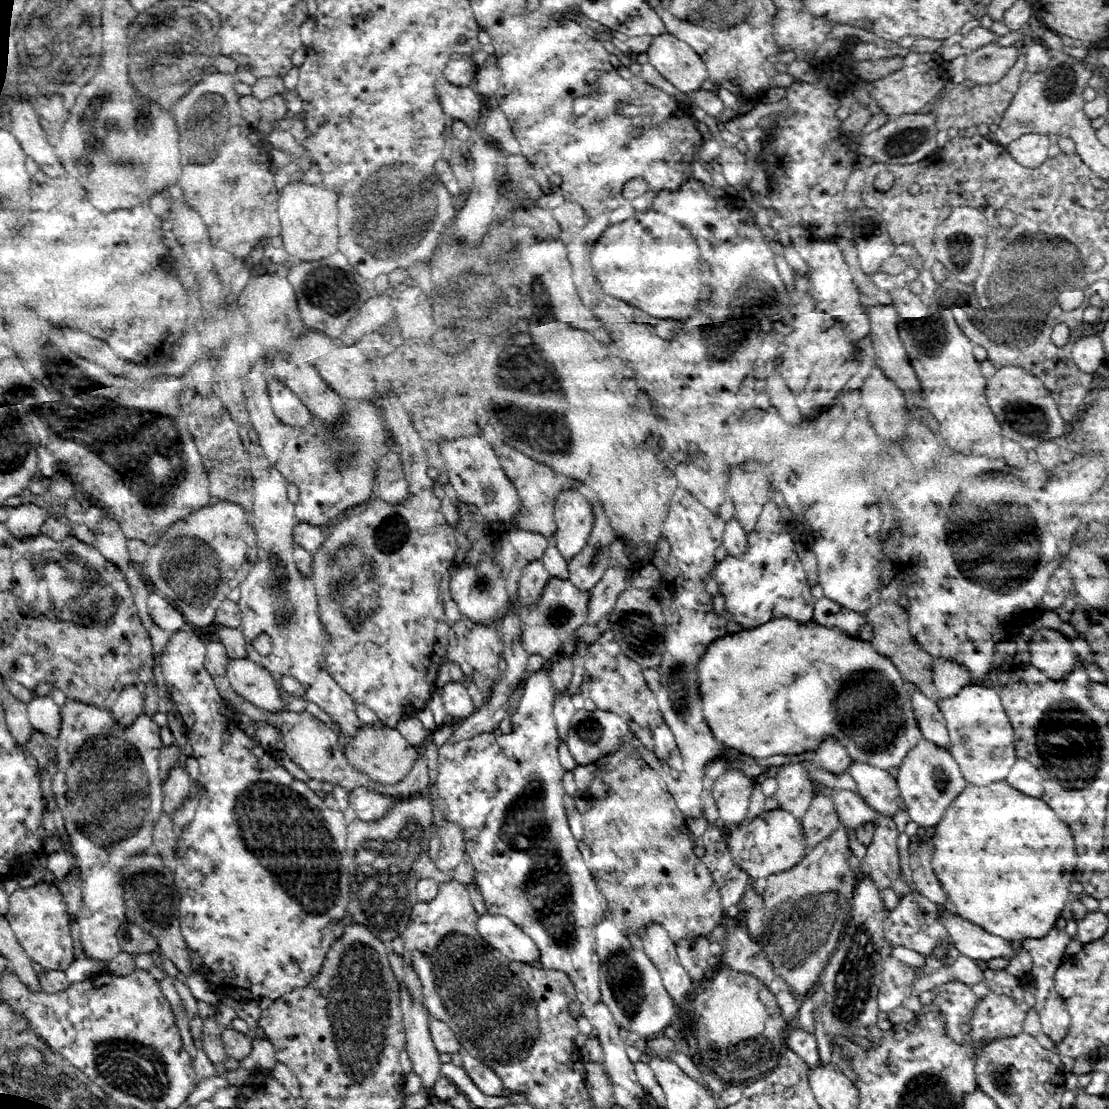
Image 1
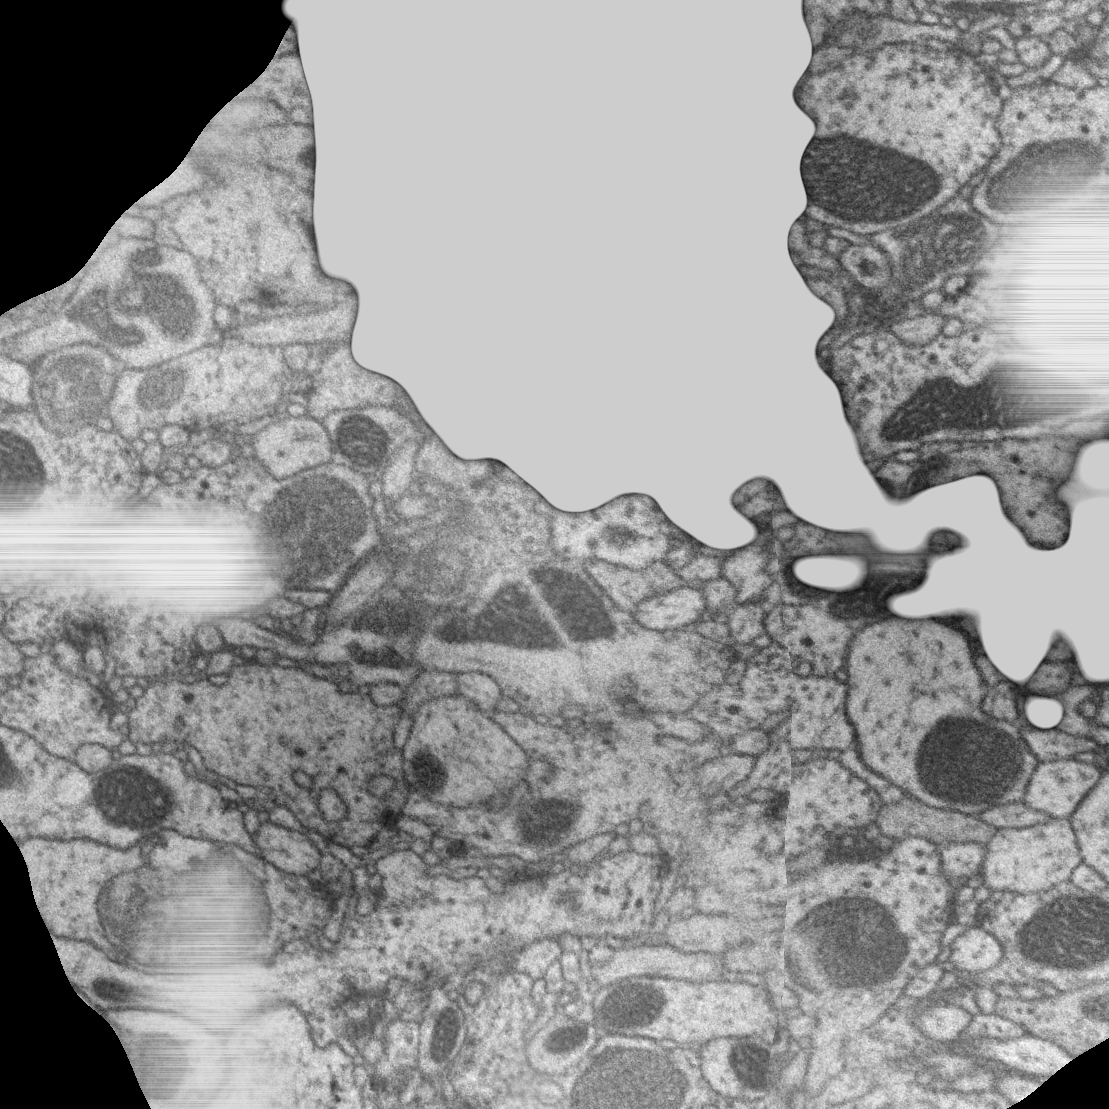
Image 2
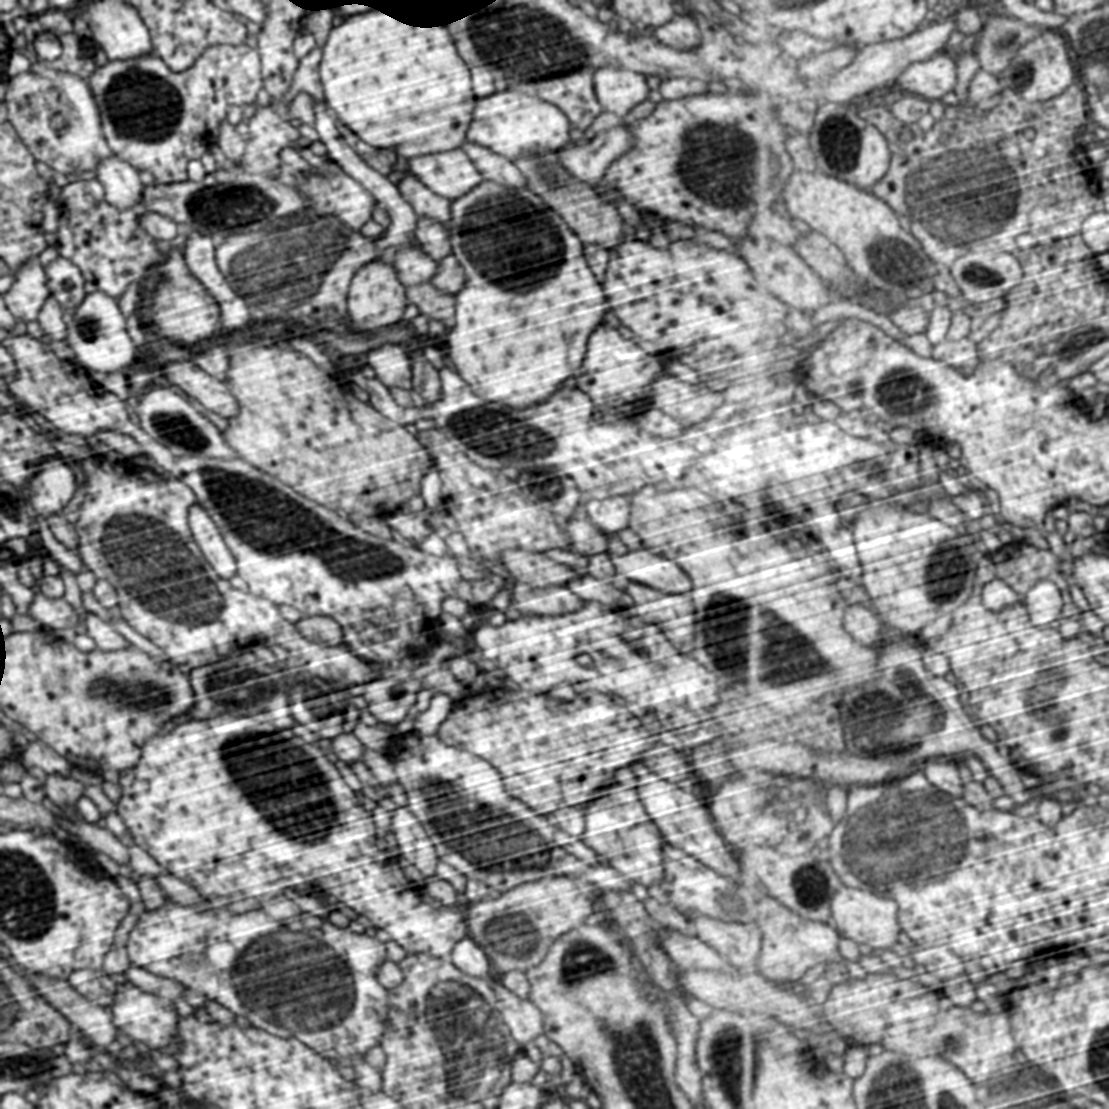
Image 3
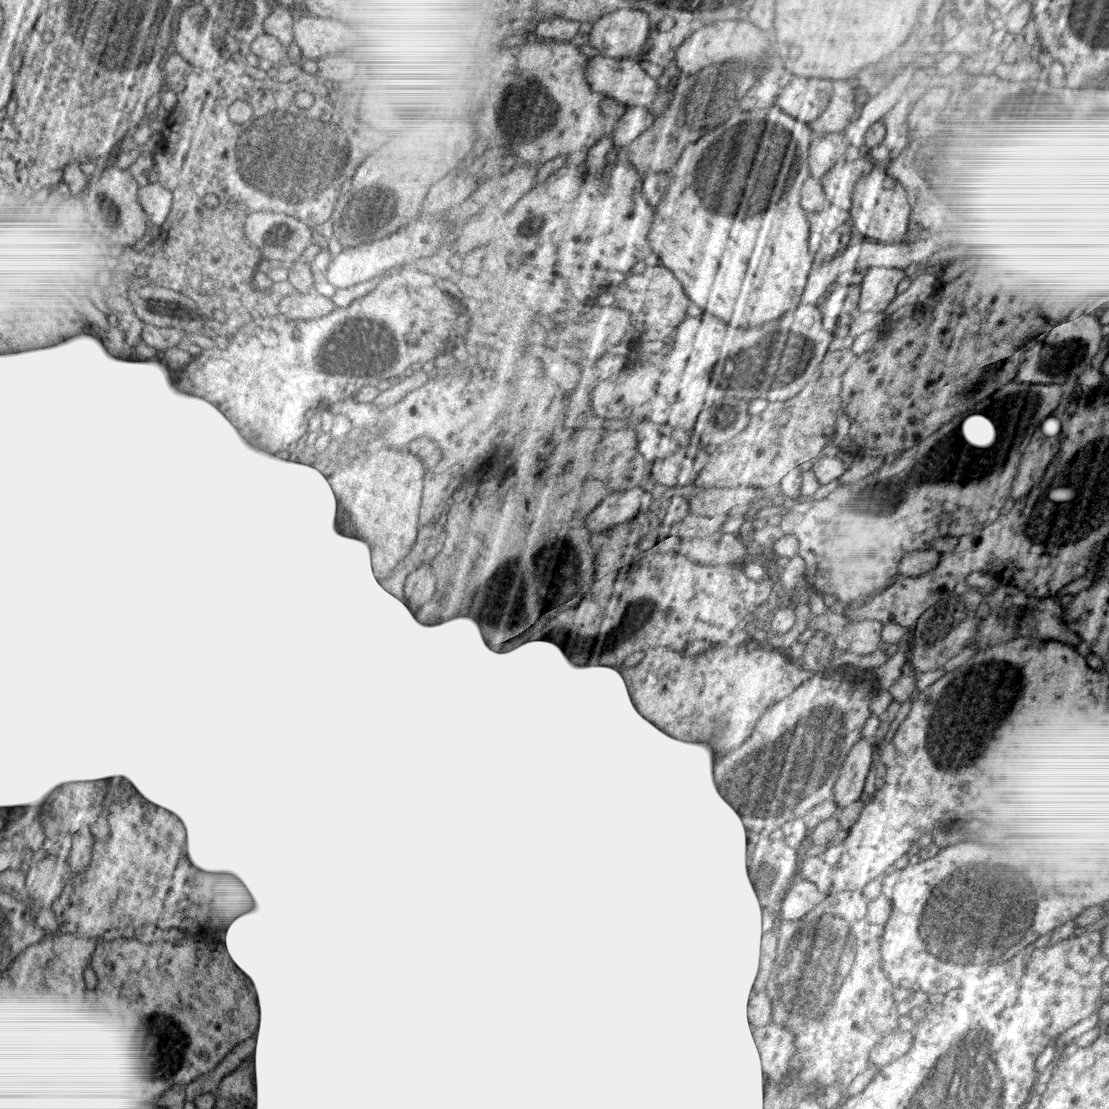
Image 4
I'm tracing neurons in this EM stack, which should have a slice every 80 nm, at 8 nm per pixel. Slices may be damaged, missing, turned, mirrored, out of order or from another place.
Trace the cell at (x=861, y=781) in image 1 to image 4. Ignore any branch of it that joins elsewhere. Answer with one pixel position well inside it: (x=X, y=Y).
(x=842, y=112)

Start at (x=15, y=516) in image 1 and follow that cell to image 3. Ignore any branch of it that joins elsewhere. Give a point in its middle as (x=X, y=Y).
(x=517, y=1103)

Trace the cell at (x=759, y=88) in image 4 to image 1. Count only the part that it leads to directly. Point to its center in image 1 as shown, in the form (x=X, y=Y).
(x=931, y=724)

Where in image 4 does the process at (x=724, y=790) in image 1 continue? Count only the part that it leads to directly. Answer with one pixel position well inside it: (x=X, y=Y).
(x=879, y=288)

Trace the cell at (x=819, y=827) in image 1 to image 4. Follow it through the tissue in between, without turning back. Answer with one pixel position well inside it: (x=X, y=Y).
(x=837, y=183)

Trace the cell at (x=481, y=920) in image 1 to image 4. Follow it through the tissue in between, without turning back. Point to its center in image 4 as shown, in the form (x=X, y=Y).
(x=1044, y=445)

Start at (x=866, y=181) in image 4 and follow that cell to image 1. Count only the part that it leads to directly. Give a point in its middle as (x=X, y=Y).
(x=772, y=842)

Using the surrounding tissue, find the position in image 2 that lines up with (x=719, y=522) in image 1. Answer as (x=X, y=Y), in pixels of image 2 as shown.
(x=732, y=738)

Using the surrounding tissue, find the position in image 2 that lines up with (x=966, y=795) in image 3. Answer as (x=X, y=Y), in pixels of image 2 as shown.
(x=286, y=604)

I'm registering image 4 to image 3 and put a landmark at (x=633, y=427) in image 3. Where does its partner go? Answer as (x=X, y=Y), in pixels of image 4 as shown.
(x=637, y=365)

